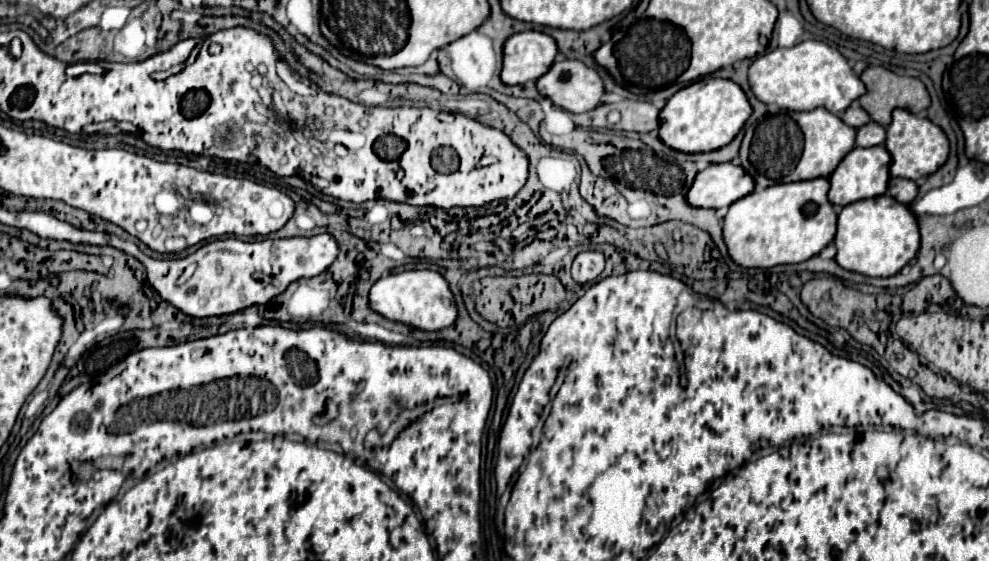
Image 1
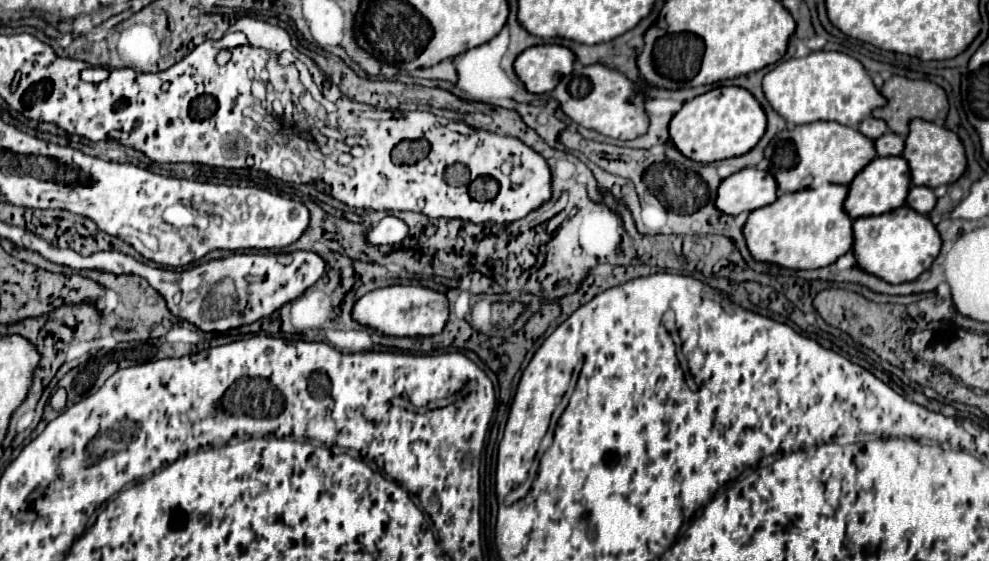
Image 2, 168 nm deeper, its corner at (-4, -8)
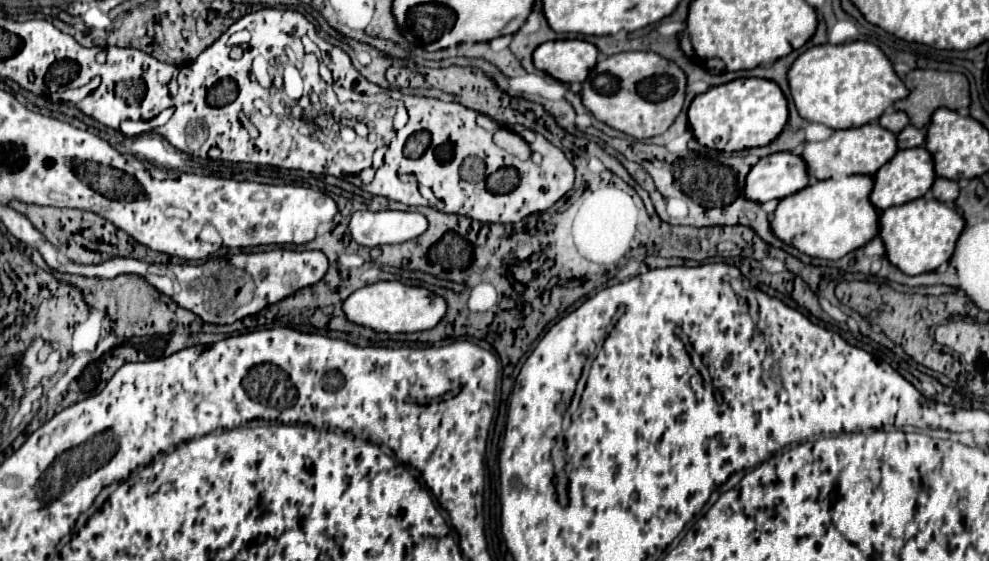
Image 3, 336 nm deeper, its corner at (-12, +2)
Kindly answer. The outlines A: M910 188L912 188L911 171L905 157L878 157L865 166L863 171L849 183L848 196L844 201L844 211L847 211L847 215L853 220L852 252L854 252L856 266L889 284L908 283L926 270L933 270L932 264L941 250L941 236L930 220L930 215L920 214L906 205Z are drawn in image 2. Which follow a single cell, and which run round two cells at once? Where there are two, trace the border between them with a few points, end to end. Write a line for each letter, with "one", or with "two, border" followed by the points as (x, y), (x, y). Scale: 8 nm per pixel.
A: two, border (905, 205), (878, 215), (857, 217), (853, 221)

